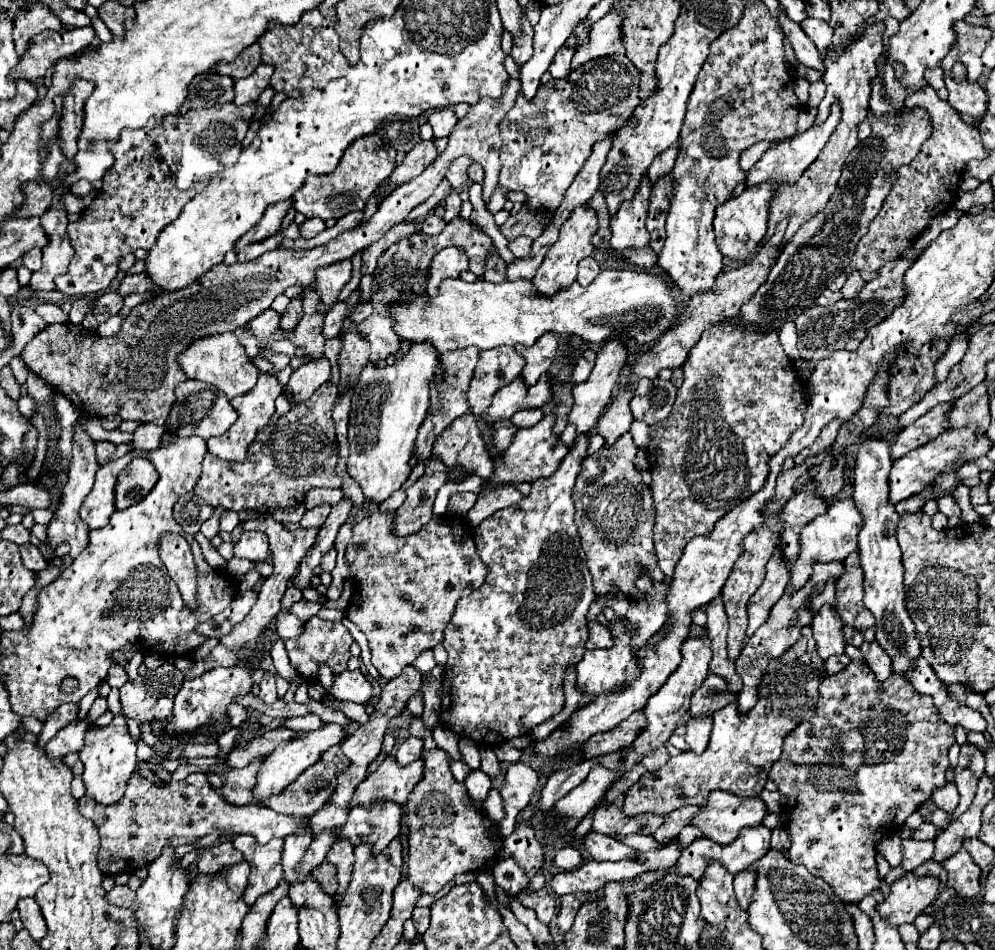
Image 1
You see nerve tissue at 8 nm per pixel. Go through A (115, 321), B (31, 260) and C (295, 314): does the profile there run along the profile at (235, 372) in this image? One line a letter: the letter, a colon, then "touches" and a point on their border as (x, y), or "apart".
A: apart
B: apart
C: apart

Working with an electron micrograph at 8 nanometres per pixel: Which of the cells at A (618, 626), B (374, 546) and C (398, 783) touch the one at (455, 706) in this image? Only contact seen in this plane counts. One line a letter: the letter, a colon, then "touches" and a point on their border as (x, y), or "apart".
A: touches (581, 658)
B: touches (471, 592)
C: apart

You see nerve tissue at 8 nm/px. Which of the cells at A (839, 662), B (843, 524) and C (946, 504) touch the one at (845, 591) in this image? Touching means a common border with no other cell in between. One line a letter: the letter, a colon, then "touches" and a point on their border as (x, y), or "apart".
A: apart
B: touches (850, 553)
C: apart

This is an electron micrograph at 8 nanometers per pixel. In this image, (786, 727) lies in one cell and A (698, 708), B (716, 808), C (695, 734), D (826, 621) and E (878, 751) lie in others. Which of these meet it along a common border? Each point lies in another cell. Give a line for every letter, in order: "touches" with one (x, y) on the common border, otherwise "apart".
A: touches (723, 706)
B: touches (728, 792)
C: touches (708, 741)
D: touches (819, 656)
E: touches (798, 725)

